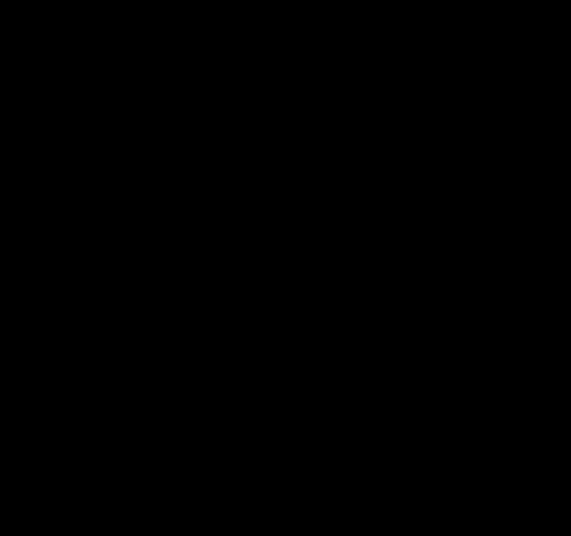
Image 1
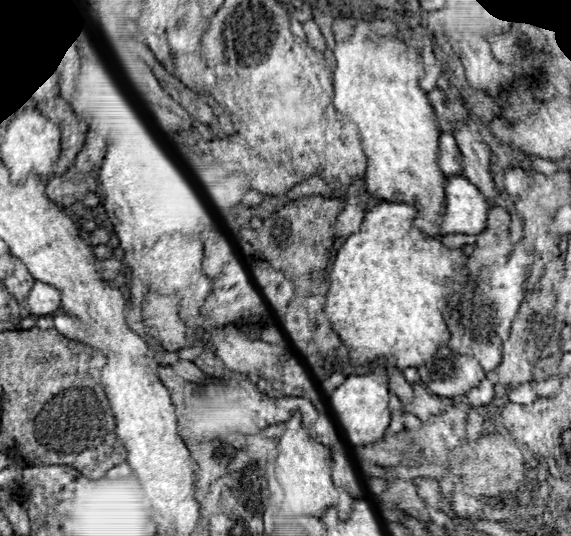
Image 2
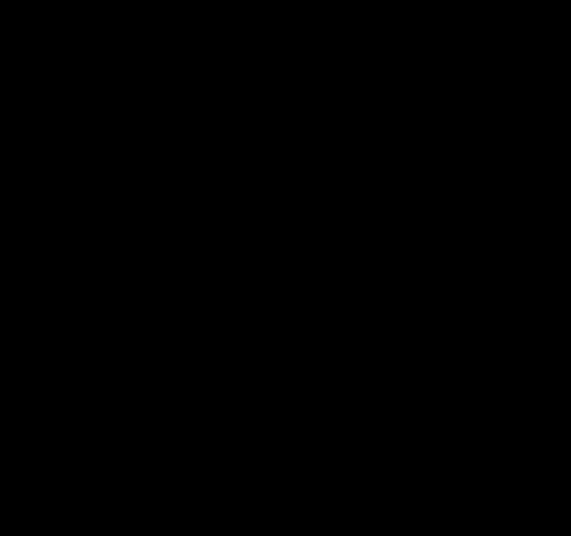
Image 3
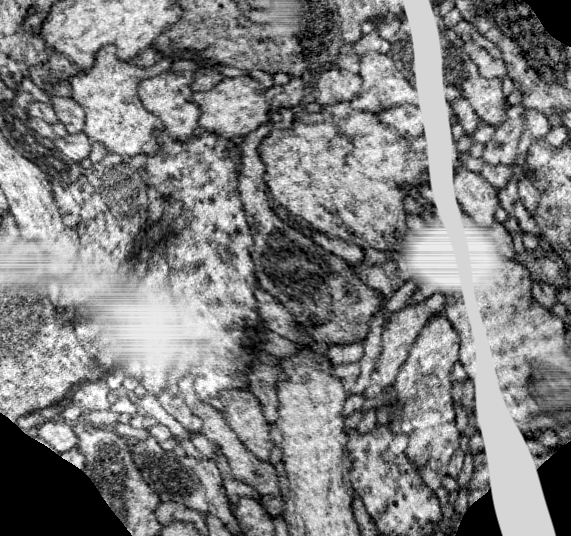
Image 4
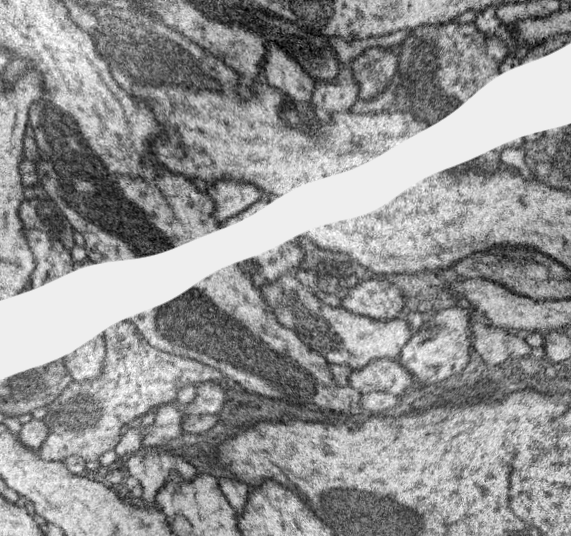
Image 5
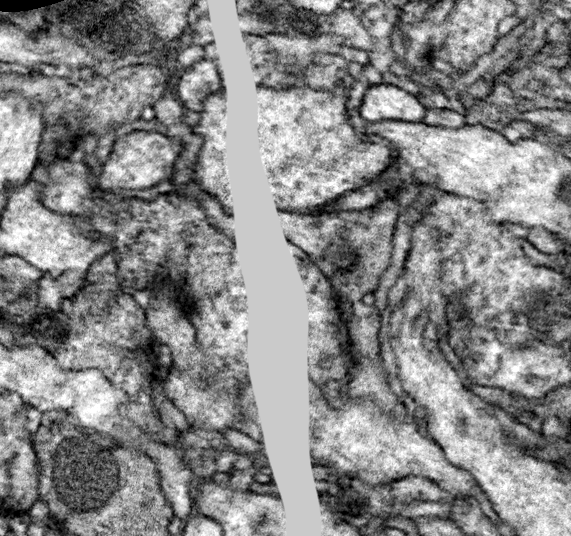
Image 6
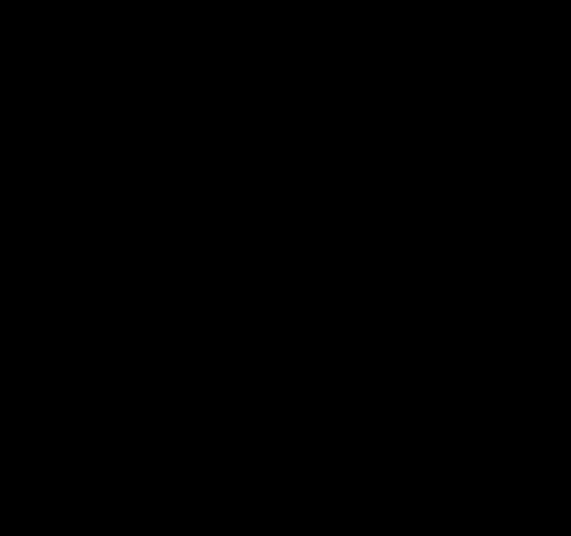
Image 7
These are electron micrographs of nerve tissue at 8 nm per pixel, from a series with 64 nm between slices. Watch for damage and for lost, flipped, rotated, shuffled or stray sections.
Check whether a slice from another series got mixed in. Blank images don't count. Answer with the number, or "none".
5

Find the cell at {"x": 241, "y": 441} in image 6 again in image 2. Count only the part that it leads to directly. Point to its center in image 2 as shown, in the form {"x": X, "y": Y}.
{"x": 138, "y": 291}

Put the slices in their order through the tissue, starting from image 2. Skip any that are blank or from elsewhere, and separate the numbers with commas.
2, 6, 4

